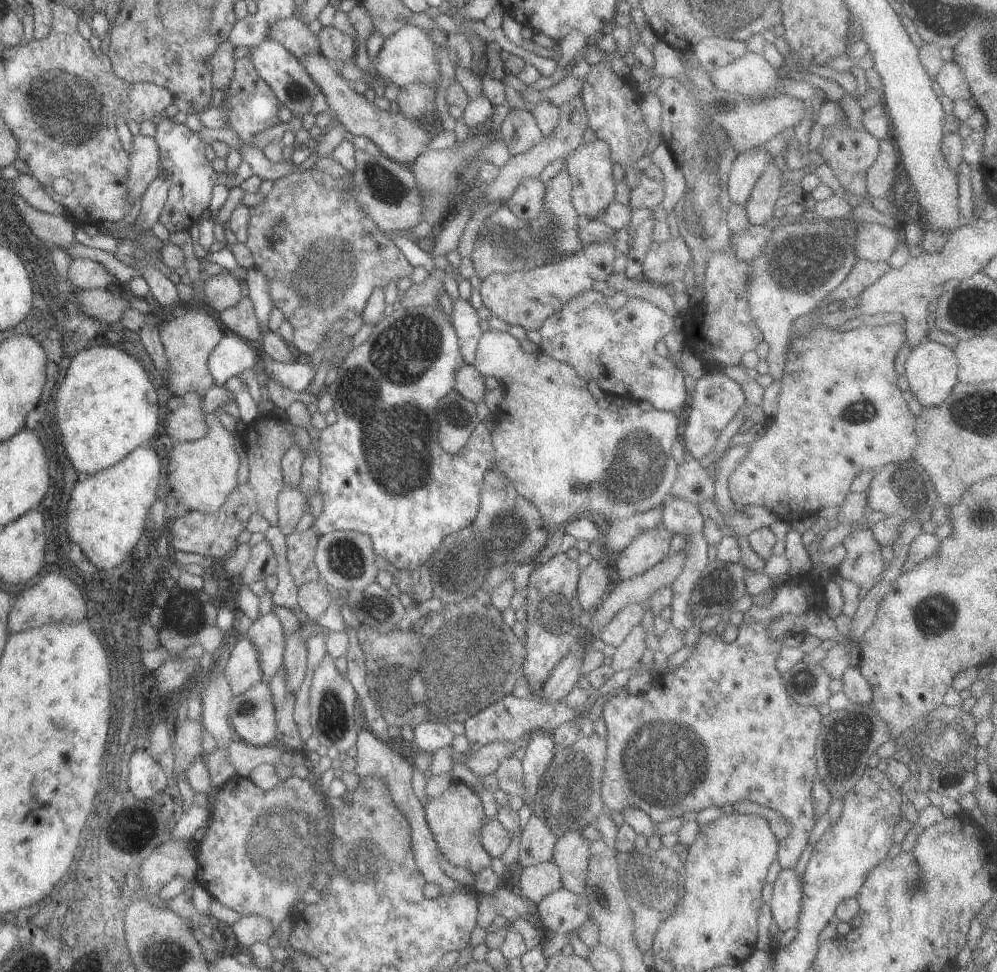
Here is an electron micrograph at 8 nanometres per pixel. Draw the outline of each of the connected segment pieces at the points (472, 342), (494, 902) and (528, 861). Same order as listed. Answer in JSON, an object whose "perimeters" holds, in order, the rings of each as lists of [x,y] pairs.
{"perimeters":[[[[456,298],[452,300],[451,324],[456,334],[459,352],[465,365],[471,365],[474,359],[476,344],[482,335],[479,329],[480,318],[469,302]]],[[[499,885],[489,894],[479,894],[476,908],[479,924],[491,922],[491,910],[495,910],[496,916],[506,918],[509,922],[536,911],[536,903],[527,900],[517,892],[505,889]]],[[[531,814],[524,828],[519,832],[517,864],[526,867],[552,860],[552,848],[556,836]]]]}

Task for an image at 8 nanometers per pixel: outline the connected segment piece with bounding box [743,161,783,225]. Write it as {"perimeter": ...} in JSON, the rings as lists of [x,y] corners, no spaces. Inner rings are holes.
{"perimeter":[[[771,161],[757,178],[744,206],[749,225],[765,225],[773,216],[779,188],[783,184],[782,173]]]}

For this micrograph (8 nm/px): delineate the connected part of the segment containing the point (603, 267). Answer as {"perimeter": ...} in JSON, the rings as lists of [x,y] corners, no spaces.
{"perimeter":[[[613,241],[594,242],[584,245],[583,250],[562,257],[557,262],[543,263],[526,271],[491,273],[481,279],[478,292],[483,306],[489,310],[491,316],[526,331],[535,331],[545,318],[561,308],[570,298],[591,289],[595,281],[605,281],[612,272],[611,264],[616,255]]]}

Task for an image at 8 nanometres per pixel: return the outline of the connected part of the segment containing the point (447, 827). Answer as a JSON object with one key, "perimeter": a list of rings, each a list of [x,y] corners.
{"perimeter":[[[454,781],[439,796],[428,798],[424,802],[424,817],[438,852],[450,865],[464,866],[473,874],[489,867],[492,859],[479,842],[479,829],[487,819],[483,812],[483,804],[479,801],[477,789],[469,789],[460,781]]]}

